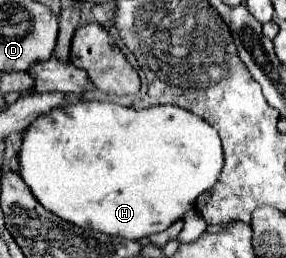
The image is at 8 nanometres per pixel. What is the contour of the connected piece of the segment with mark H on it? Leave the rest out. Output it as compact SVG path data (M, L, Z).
M109 101L65 103L37 117L25 129L19 149L19 175L45 209L73 225L135 241L181 219L195 197L217 181L221 165L223 149L215 129L205 119L175 105L133 109Z

